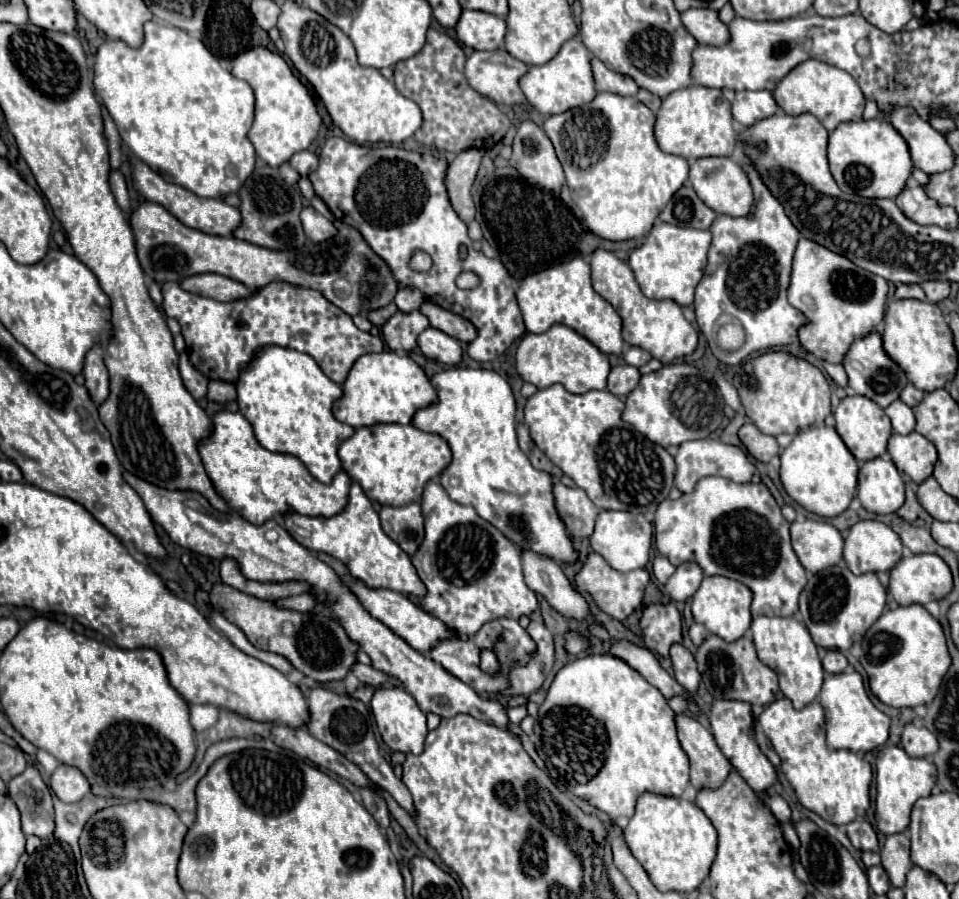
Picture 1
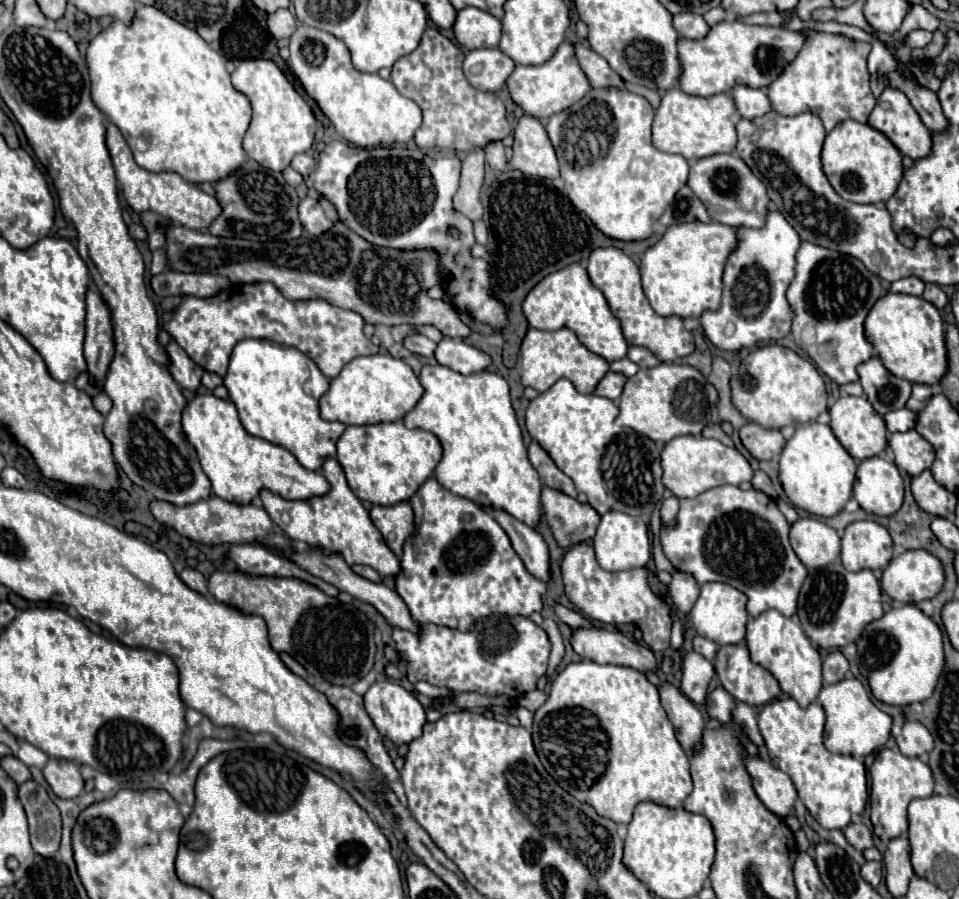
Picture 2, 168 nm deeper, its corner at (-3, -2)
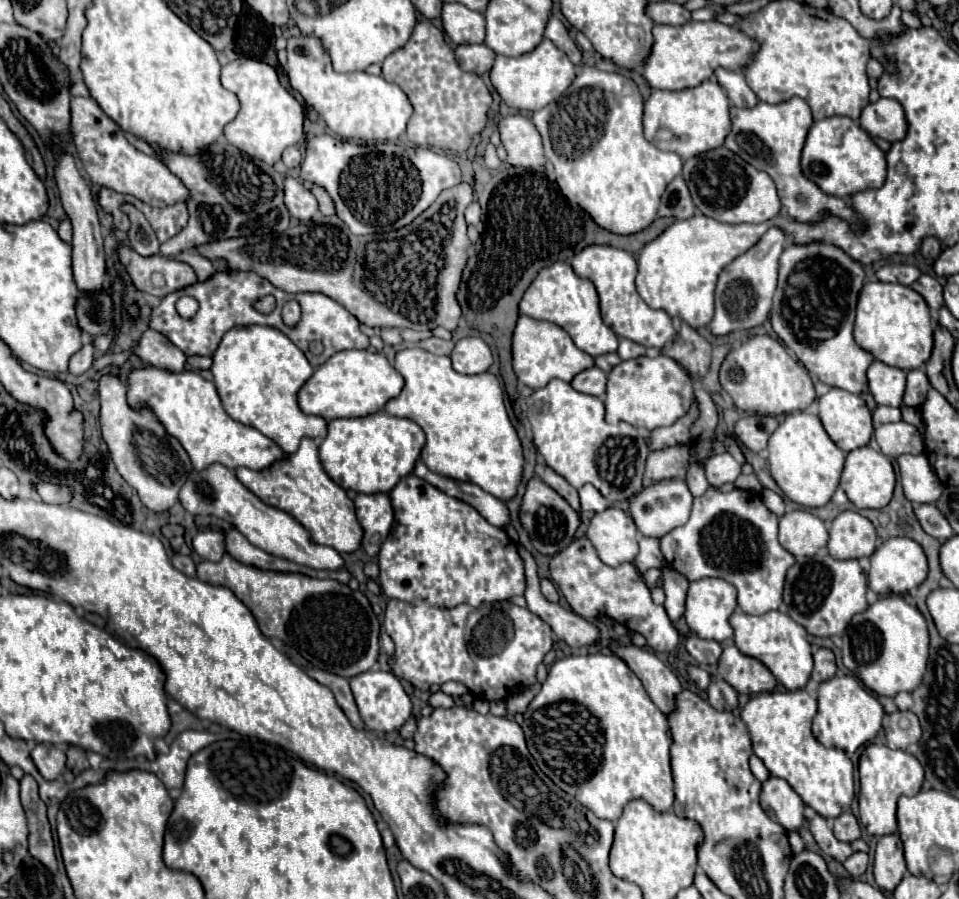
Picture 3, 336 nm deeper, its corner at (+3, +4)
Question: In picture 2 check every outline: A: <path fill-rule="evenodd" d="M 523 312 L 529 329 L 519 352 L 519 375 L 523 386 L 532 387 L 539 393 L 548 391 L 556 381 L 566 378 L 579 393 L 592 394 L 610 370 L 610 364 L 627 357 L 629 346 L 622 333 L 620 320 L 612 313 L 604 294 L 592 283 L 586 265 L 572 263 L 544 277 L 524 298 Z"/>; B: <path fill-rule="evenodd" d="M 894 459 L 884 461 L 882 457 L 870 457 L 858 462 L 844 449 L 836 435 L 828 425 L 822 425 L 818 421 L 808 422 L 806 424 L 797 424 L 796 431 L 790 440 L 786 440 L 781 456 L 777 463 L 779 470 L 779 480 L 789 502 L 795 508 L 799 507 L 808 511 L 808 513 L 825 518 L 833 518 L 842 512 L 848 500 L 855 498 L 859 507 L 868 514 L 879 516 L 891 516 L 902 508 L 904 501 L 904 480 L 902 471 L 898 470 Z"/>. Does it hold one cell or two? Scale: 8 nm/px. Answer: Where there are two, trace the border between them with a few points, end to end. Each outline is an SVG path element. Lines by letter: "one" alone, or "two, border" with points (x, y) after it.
A: two, border (529, 327), (555, 330), (562, 326), (567, 326), (583, 344), (599, 354), (609, 364)
B: two, border (858, 462), (852, 486), (853, 495)

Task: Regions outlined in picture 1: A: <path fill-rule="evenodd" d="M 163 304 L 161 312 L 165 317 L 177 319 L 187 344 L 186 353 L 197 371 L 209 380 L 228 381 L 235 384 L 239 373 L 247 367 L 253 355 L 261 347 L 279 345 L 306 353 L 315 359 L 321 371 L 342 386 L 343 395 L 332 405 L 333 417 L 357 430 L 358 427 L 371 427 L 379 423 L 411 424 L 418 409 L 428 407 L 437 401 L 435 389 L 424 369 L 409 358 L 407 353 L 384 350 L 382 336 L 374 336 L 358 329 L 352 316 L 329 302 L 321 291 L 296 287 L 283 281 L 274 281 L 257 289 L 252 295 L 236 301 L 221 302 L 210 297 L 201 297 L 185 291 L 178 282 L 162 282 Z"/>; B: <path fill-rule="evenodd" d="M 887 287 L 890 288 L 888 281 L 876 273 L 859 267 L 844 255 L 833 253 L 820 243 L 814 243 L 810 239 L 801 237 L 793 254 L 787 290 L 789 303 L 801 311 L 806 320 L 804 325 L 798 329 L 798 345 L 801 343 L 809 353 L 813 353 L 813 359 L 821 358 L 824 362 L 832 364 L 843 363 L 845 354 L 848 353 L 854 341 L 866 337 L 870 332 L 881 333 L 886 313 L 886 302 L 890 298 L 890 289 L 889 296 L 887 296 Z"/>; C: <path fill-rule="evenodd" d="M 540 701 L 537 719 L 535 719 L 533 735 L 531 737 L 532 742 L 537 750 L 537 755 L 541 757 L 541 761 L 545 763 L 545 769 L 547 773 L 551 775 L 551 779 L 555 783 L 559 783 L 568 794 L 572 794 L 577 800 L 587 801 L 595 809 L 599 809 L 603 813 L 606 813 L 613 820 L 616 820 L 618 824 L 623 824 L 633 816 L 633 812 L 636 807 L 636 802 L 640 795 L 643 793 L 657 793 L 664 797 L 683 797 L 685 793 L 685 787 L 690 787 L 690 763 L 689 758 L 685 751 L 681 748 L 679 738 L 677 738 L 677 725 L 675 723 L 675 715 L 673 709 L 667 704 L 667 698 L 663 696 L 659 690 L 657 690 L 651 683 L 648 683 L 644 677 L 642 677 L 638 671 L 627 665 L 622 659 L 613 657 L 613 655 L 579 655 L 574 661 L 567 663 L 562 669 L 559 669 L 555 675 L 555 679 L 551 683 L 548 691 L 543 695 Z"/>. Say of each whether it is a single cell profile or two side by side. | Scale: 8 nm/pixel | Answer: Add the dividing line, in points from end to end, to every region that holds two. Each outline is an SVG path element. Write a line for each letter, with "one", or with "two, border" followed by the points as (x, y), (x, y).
A: two, border (384, 350), (363, 354), (350, 367), (341, 383), (342, 385)
B: one
C: one

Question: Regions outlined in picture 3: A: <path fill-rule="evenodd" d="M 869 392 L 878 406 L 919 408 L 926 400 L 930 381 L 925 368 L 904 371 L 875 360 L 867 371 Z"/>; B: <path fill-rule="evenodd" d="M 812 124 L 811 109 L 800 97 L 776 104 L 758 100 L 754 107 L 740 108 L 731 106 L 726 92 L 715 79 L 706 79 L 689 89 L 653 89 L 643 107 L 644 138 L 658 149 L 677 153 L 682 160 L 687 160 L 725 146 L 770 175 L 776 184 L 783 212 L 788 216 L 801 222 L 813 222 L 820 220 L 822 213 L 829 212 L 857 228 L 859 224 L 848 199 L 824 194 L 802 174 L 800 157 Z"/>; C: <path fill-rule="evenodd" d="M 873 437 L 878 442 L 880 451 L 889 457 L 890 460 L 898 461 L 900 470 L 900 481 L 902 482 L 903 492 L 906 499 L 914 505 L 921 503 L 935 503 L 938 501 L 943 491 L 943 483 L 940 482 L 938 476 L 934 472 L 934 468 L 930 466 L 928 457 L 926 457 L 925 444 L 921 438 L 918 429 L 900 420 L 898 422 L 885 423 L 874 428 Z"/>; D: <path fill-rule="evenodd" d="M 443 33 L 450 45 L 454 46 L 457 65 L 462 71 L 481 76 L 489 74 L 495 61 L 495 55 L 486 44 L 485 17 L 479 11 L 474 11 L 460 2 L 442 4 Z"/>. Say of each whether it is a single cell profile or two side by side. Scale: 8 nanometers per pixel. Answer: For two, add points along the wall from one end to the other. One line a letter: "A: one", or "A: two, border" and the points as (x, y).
A: two, border (907, 372), (902, 395), (903, 404)
B: two, border (731, 106), (728, 109), (730, 130), (725, 136), (723, 145)
C: two, border (924, 452), (915, 454), (904, 453), (894, 459)
D: two, border (482, 44), (465, 43), (454, 46)

